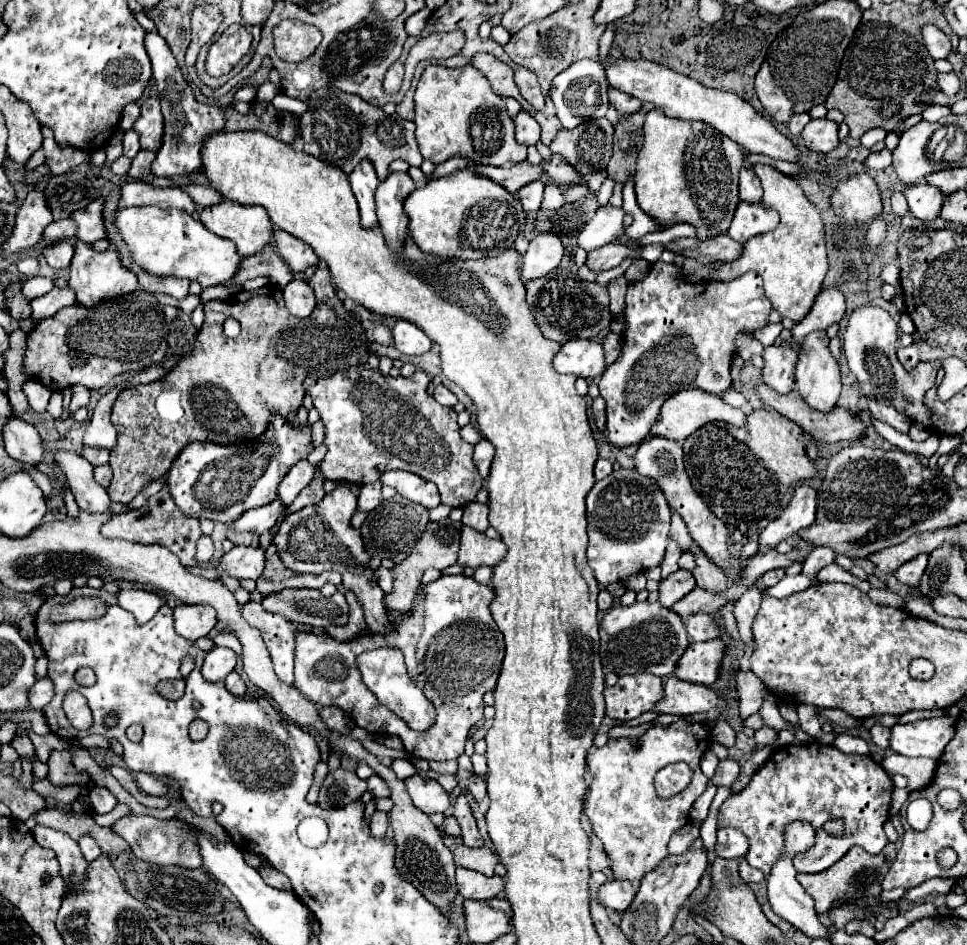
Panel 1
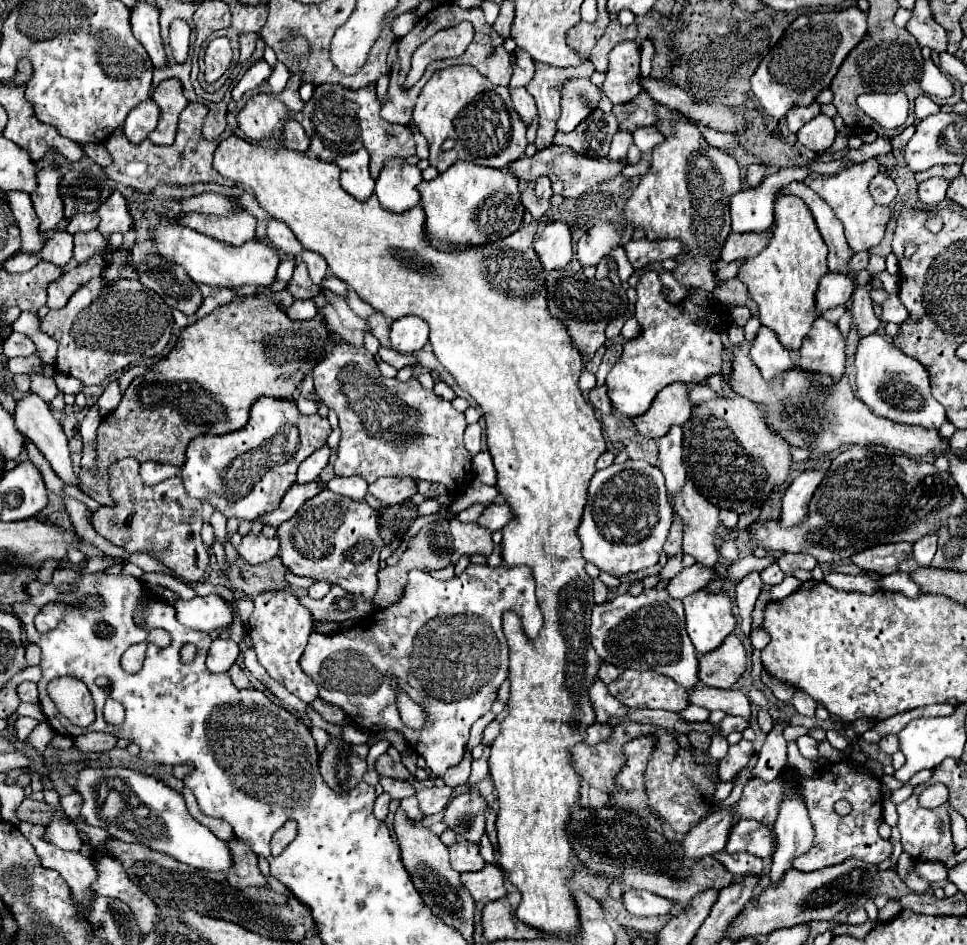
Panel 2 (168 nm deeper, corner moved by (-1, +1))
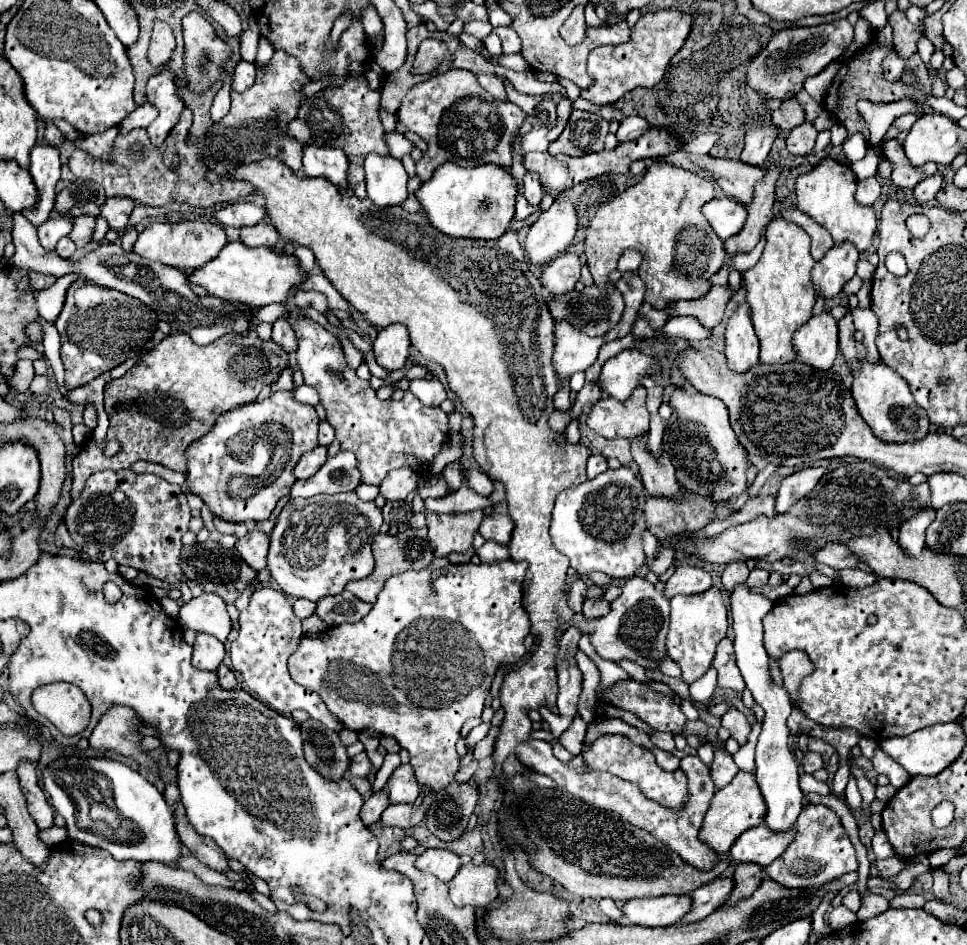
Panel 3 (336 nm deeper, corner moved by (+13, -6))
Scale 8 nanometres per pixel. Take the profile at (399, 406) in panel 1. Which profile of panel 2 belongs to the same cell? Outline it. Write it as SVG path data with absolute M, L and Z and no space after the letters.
M346 340L326 350L322 362L312 370L316 394L336 410L340 418L342 438L338 444L338 456L334 462L336 476L360 476L368 484L382 476L412 476L418 480L438 482L448 488L452 496L458 496L472 482L472 456L464 448L462 434L466 428L464 414L434 394L424 390L416 378L400 382L396 378L382 378L374 356L364 346L352 346Z

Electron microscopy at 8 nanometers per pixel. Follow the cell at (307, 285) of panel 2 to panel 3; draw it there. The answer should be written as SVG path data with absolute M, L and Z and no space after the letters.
M298 291L294 295L294 303L296 307L314 307L320 313L328 311L328 299L324 293L316 293L316 291Z

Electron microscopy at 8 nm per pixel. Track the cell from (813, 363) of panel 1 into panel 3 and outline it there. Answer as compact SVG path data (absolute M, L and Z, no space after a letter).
M828 311L812 317L794 333L792 347L796 351L796 361L828 371L838 353L836 319L832 319Z

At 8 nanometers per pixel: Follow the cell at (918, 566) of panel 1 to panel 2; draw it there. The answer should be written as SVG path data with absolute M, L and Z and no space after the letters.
M926 534L926 538L920 538L918 542L914 542L914 558L918 562L918 566L930 566L934 552L936 552L936 542L938 542L938 534Z

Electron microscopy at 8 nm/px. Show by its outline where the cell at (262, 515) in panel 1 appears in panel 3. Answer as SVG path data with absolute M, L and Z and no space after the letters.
M340 451L336 457L328 459L316 475L304 481L296 481L290 489L290 499L294 497L312 497L318 493L340 493L354 491L360 483L360 473L356 467L354 453Z

